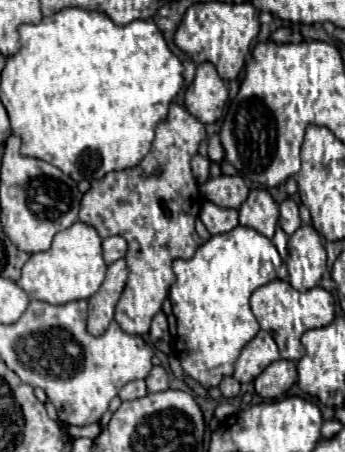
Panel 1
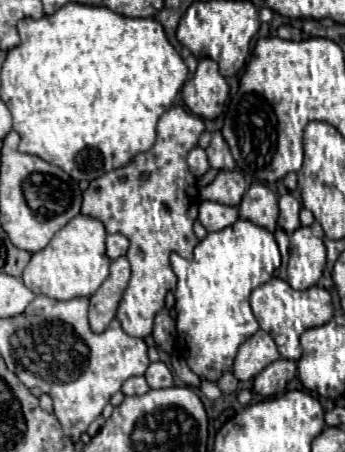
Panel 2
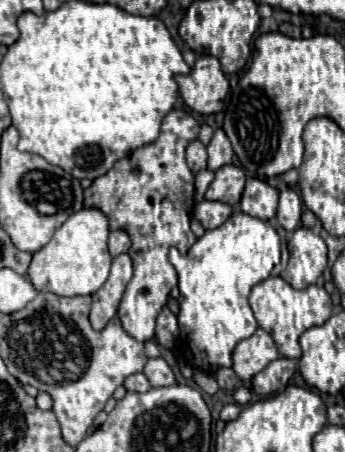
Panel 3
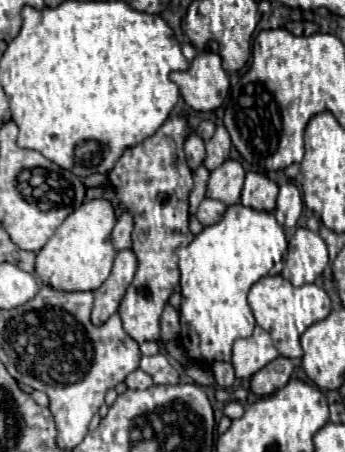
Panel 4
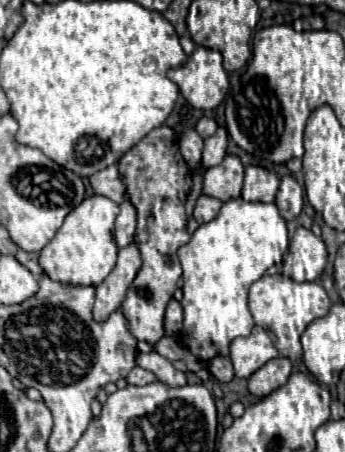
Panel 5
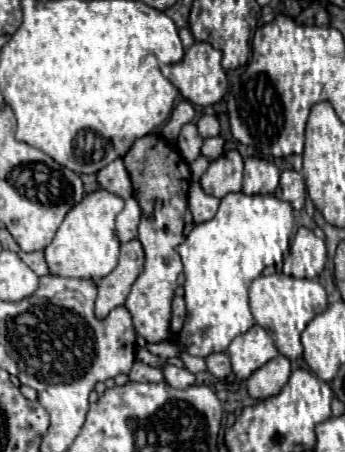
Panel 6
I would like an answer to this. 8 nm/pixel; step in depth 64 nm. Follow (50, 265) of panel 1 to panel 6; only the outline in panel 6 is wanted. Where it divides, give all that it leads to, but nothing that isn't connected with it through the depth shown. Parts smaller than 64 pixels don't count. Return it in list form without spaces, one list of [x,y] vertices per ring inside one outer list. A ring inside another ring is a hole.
[[[104,188],[86,194],[60,224],[54,240],[44,250],[50,272],[64,278],[92,278],[100,280],[110,274],[120,256],[120,240],[116,236],[114,218],[124,208],[124,200]]]

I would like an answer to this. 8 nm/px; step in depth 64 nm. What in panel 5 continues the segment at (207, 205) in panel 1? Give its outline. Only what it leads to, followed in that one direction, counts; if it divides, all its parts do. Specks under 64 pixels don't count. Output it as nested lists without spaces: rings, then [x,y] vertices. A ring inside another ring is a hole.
[[[200,194],[198,200],[196,200],[196,206],[194,206],[194,220],[198,224],[206,224],[206,222],[214,220],[216,218],[216,212],[220,212],[220,204],[222,202],[218,198]]]

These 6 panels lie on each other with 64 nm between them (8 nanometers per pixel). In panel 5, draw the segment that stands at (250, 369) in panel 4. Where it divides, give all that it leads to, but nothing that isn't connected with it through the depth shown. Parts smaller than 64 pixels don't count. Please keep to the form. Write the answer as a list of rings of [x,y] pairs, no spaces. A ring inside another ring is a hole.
[[[254,326],[250,336],[234,338],[234,342],[230,344],[230,360],[238,378],[250,378],[260,366],[276,356],[278,350],[274,348],[270,334],[260,326]]]

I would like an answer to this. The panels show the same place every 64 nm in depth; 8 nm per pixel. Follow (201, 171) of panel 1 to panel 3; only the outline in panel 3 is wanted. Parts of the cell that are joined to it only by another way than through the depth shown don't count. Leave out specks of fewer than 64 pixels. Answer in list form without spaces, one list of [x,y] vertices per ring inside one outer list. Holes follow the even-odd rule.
[[[192,140],[186,148],[186,160],[188,160],[188,166],[192,168],[192,172],[196,174],[198,170],[204,170],[206,168],[206,146],[200,142],[200,140]]]

